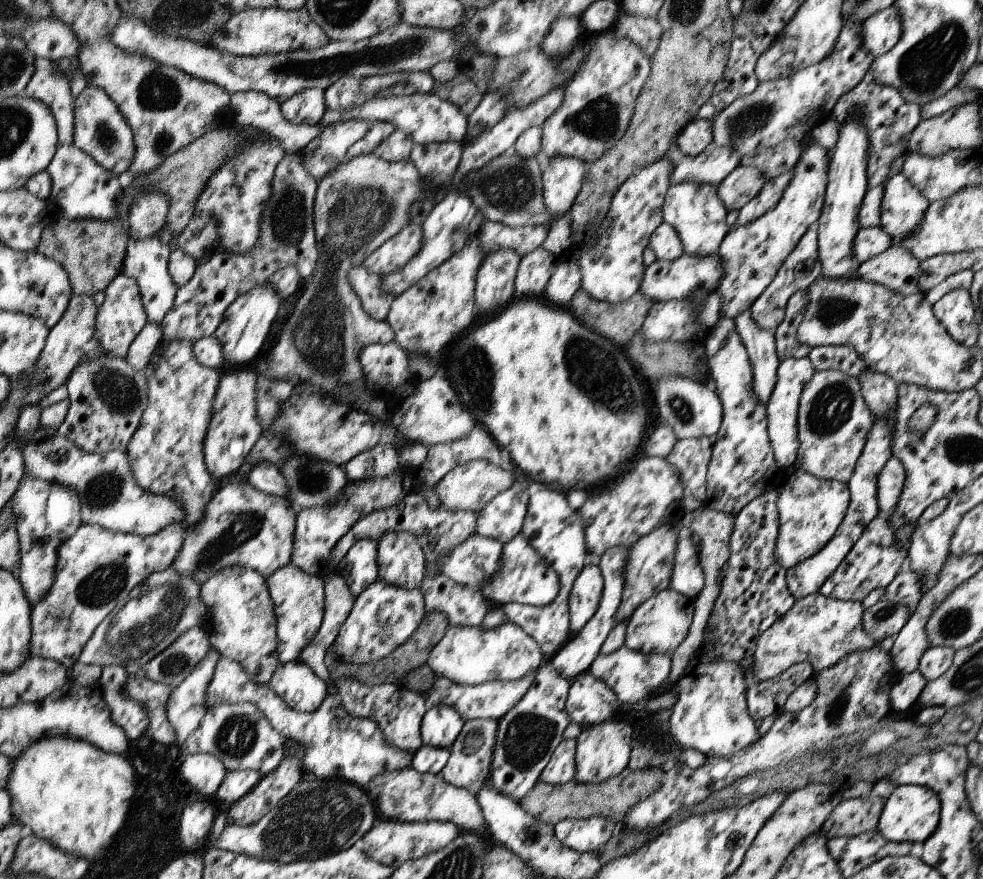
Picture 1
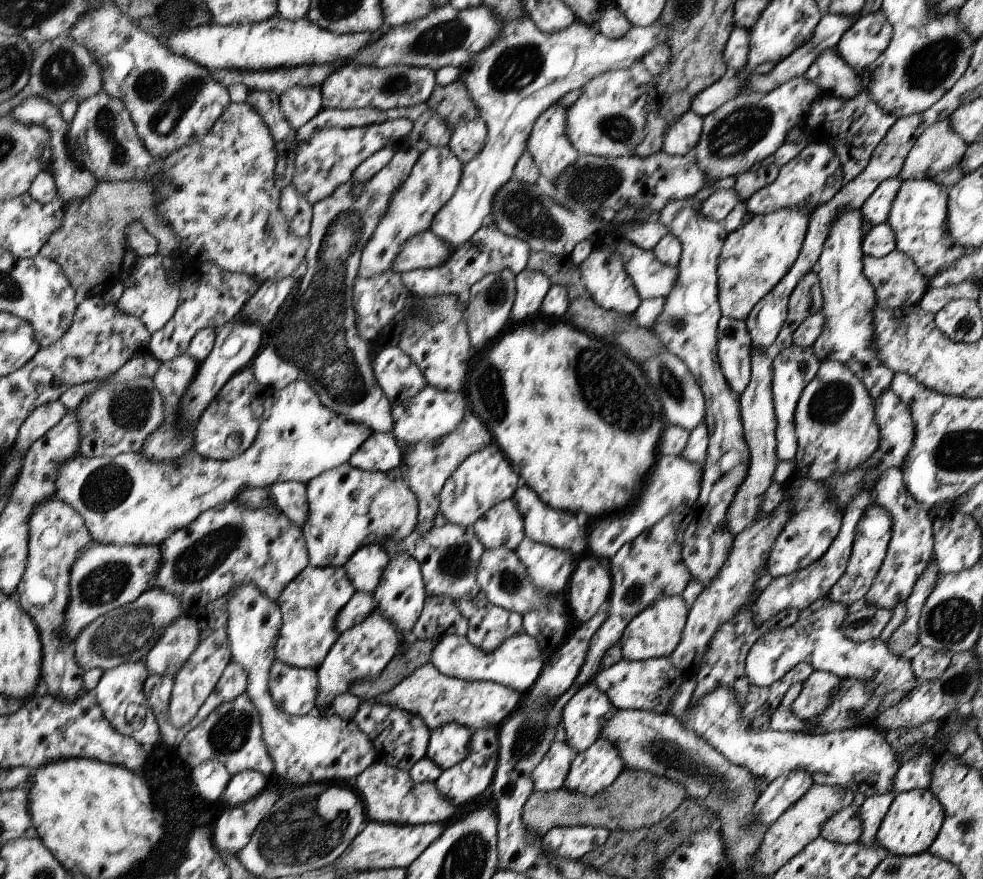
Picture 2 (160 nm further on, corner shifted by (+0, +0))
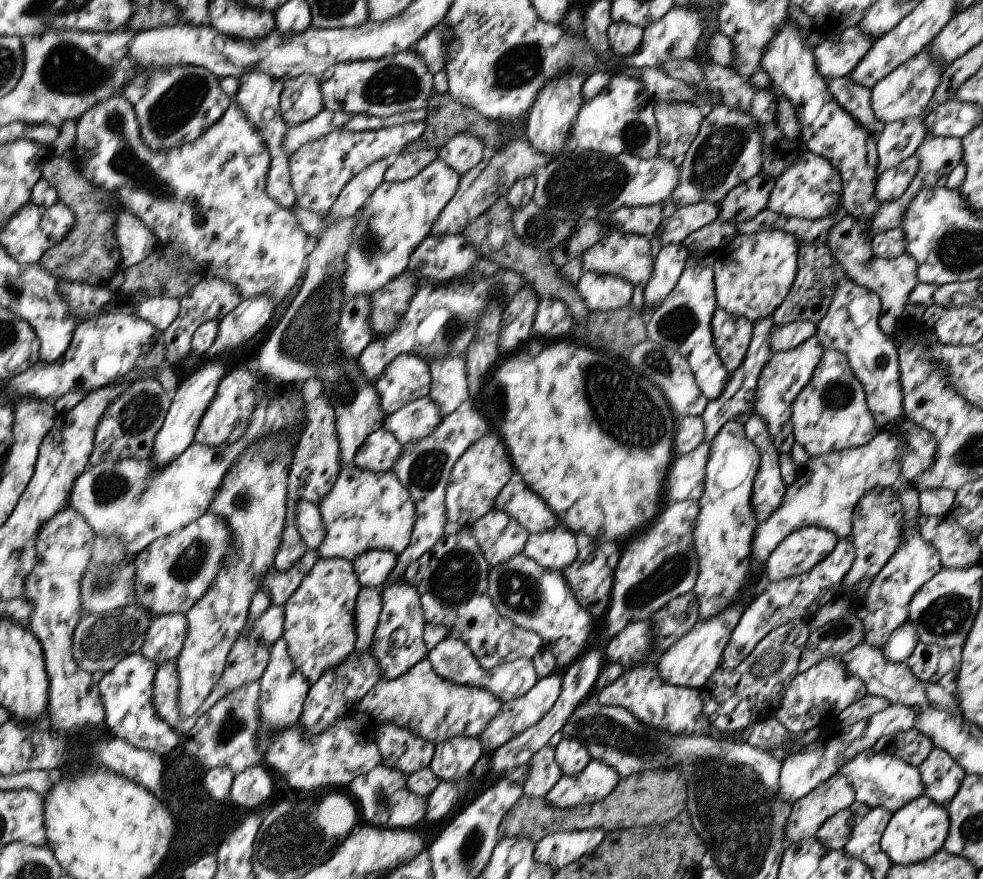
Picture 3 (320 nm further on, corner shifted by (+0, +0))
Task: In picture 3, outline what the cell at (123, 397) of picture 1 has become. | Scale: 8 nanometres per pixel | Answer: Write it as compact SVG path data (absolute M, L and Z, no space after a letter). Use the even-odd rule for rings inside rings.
M154 379L138 381L122 394L118 401L109 407L95 434L94 452L88 467L95 467L104 461L118 464L129 459L142 460L151 456L154 438L163 428L164 421L173 404L173 394Z

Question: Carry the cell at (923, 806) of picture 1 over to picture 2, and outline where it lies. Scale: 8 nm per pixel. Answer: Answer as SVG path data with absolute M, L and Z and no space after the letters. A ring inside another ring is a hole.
M914 789L897 793L882 819L877 832L877 842L887 854L917 855L925 853L936 840L944 822L944 809L930 789Z

